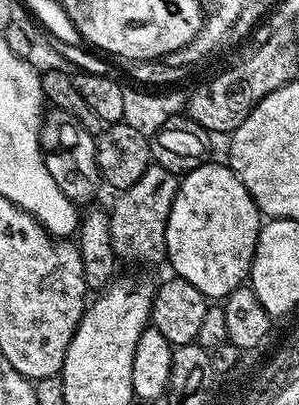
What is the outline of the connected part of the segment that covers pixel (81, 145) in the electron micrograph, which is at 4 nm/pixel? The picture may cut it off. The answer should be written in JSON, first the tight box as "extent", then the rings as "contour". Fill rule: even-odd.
{"extent":[40,108,102,205],"contour":[[[52,108],[42,118],[40,127],[41,152],[44,155],[44,165],[54,179],[56,186],[76,205],[92,204],[102,181],[95,163],[94,134],[89,133],[73,115]]]}

